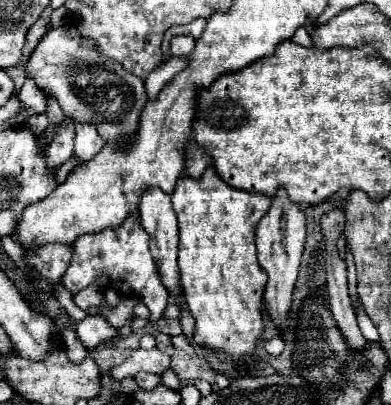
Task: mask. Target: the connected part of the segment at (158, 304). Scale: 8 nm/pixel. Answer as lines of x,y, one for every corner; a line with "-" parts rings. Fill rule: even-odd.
131,212
117,228
107,228
97,234
85,234
73,244
75,254
61,278
61,284
71,294
77,294
91,284
101,288
115,288
121,296
141,298
151,312
151,320
159,320
167,306
167,288
161,284
155,260
149,254
149,240
149,234
141,226
139,212

